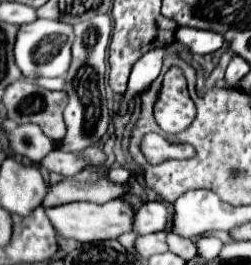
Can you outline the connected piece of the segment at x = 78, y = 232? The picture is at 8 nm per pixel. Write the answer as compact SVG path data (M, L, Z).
M124 198L110 200L106 204L92 204L92 202L62 204L48 208L46 214L62 238L74 238L78 242L100 242L100 240L118 238L126 232L132 232L132 220L134 220L134 208Z

